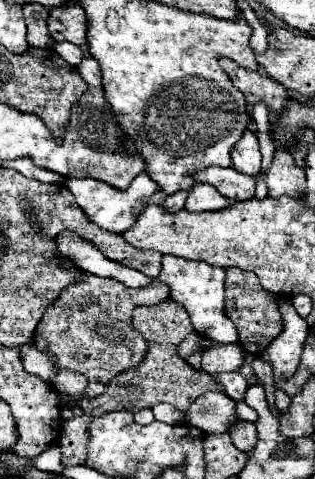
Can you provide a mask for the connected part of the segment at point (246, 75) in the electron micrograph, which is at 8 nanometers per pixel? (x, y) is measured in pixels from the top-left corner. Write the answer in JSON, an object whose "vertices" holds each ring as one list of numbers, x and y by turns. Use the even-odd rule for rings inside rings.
{"vertices":[[218,57,218,63,232,77,234,85,244,93,248,105,264,101,270,109,280,111,290,99,290,93,278,81,272,81,270,77,262,77,258,71,244,69,242,65,238,65,228,57]]}

